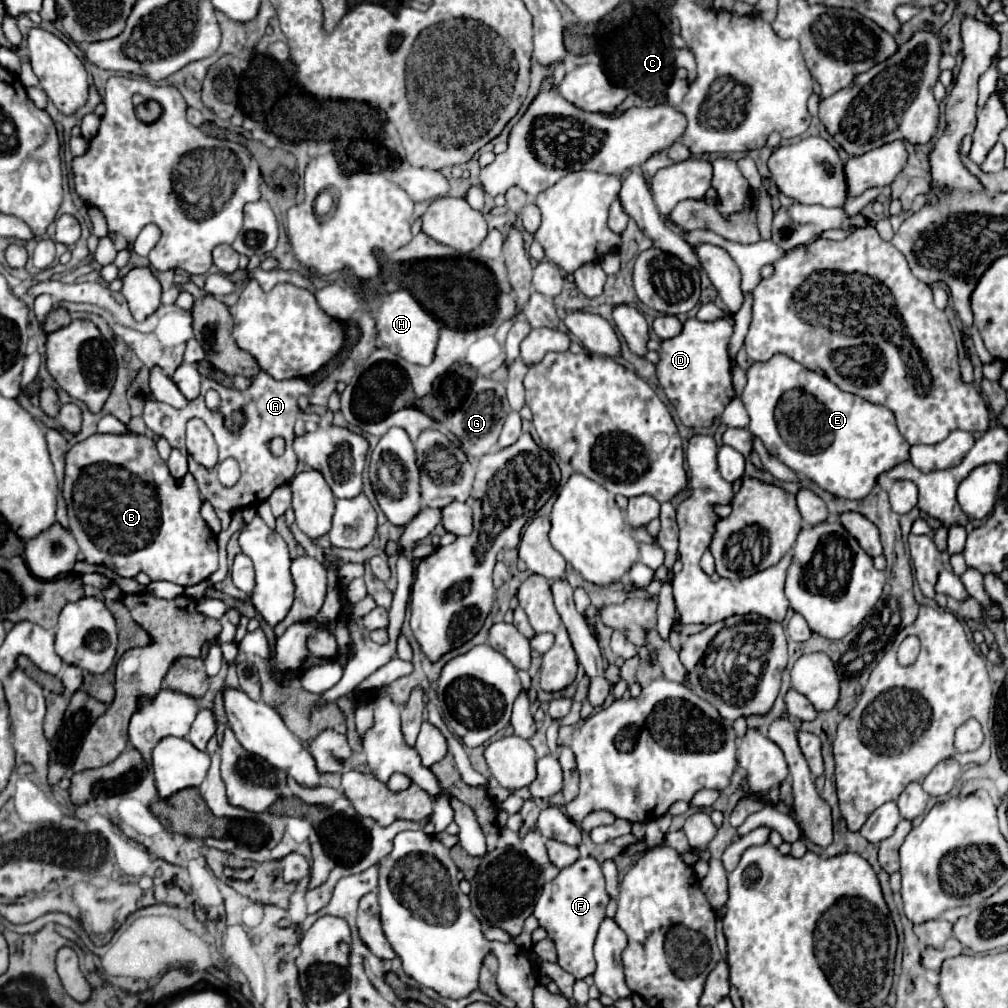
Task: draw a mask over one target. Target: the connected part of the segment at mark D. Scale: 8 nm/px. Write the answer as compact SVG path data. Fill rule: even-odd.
M689 318L679 336L661 342L655 374L665 396L675 406L677 416L689 428L709 428L735 396L731 384L731 360L727 354L731 334L733 326L723 326L723 318L713 322Z

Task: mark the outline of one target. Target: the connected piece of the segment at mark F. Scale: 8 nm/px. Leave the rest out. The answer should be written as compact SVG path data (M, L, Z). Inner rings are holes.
M591 856L579 858L575 864L563 868L551 882L543 884L533 914L539 920L539 924L547 930L547 936L555 942L559 966L575 978L585 978L595 970L593 942L597 936L597 928L605 918L607 902L609 894L605 892L601 864Z

